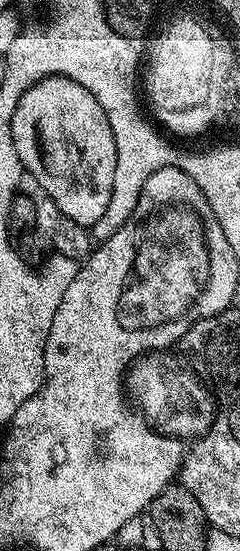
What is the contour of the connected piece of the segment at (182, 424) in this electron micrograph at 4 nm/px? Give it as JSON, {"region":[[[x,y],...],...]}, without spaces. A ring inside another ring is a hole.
{"region":[[[153,350],[138,356],[128,367],[125,390],[143,420],[155,433],[176,440],[193,440],[204,434],[214,422],[216,403],[190,365],[171,353]]]}

